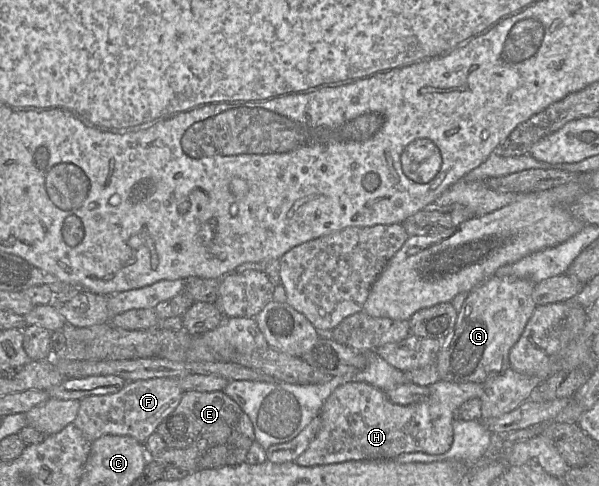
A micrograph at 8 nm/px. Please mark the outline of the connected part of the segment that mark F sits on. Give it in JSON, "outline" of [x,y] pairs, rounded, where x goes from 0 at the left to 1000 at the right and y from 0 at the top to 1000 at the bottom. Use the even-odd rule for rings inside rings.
{"outline":[[[254,778],[212,786],[194,809],[147,815],[134,823],[124,872],[150,909],[174,895],[197,895],[222,899],[240,916],[267,868],[297,835],[306,809],[299,778]]]}

